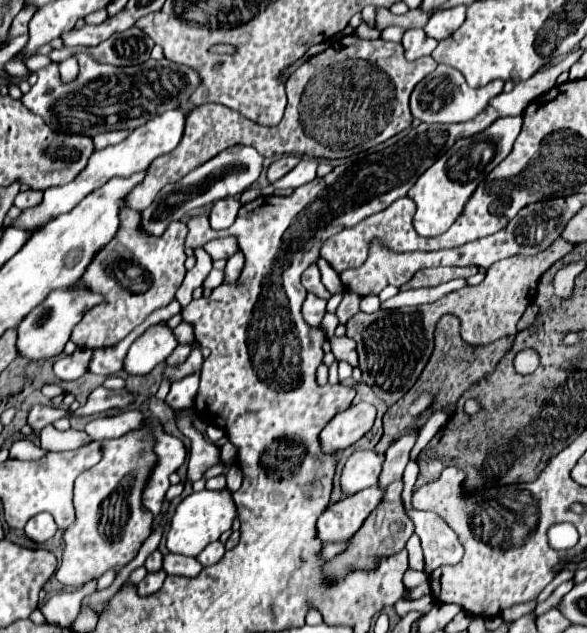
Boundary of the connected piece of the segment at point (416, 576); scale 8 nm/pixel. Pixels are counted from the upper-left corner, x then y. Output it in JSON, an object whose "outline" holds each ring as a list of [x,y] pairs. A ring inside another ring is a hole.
{"outline":[[[407,569],[405,577],[403,577],[403,583],[405,587],[417,587],[421,583],[425,583],[429,579],[429,575],[425,571],[413,571],[413,569]]]}

